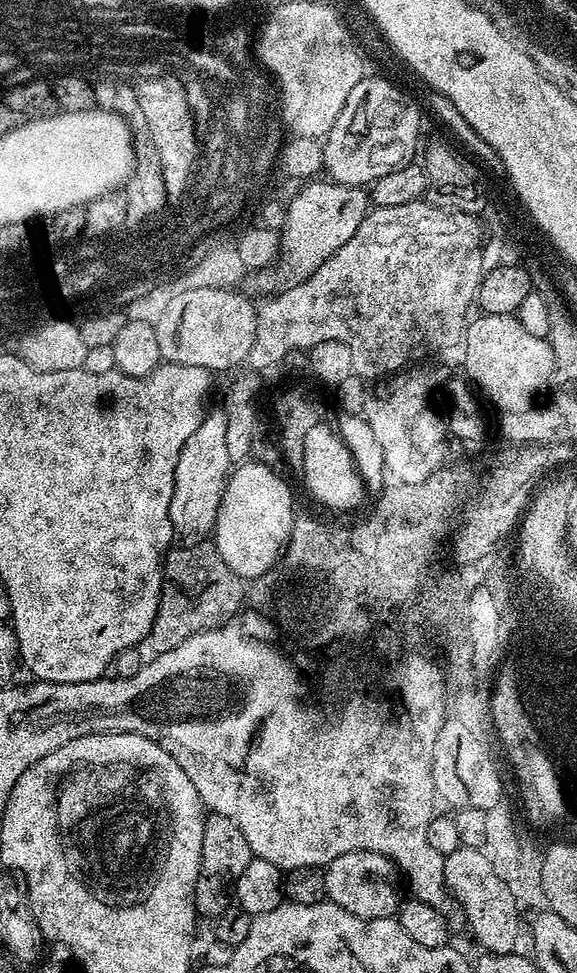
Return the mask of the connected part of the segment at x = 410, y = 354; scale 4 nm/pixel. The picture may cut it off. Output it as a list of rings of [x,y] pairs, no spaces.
[[[419,199],[402,206],[373,207],[369,211],[368,217],[362,222],[362,226],[358,226],[354,238],[350,238],[350,242],[346,242],[346,246],[342,246],[342,250],[335,252],[329,260],[322,262],[322,266],[318,266],[318,270],[314,270],[314,274],[310,274],[310,278],[306,278],[301,284],[296,284],[293,288],[277,291],[275,293],[277,296],[270,297],[264,305],[261,303],[256,309],[254,346],[250,346],[250,354],[246,361],[247,367],[252,370],[272,368],[276,363],[279,365],[283,362],[286,354],[291,352],[310,350],[318,342],[342,342],[346,346],[350,346],[350,354],[354,357],[353,373],[365,382],[372,382],[377,378],[387,378],[407,369],[413,362],[420,362],[423,356],[428,356],[431,352],[440,352],[443,348],[454,347],[455,344],[457,347],[466,331],[466,325],[470,320],[468,311],[473,311],[476,303],[476,291],[485,274],[482,266],[484,245],[482,235],[480,236],[482,224],[471,212],[463,210],[451,212],[448,208],[435,208],[432,204],[424,203],[423,199]]]

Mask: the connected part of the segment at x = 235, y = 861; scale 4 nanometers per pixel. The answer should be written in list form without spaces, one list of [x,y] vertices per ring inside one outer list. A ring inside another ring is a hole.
[[[213,812],[205,815],[202,830],[202,862],[200,877],[196,883],[196,911],[201,917],[215,918],[221,916],[234,904],[234,889],[242,870],[253,859],[250,842],[246,842],[242,830],[230,822],[230,818],[222,818],[222,814]]]

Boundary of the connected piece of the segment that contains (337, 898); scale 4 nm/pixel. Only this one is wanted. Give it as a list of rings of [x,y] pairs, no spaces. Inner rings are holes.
[[[351,852],[334,858],[324,868],[326,878],[327,899],[333,904],[341,904],[350,914],[358,918],[373,920],[374,918],[395,917],[400,911],[402,895],[396,889],[398,869],[391,860],[387,860],[377,852]]]

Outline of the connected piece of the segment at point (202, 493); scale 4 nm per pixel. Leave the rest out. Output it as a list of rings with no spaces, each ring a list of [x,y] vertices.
[[[222,408],[207,411],[199,428],[183,444],[175,467],[174,493],[170,500],[170,520],[177,537],[186,542],[207,539],[216,527],[217,511],[232,470],[226,447],[226,416]]]

